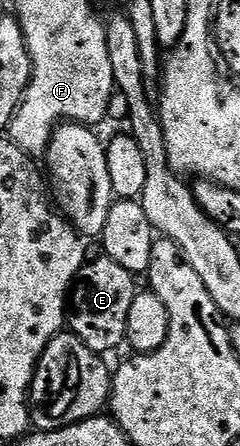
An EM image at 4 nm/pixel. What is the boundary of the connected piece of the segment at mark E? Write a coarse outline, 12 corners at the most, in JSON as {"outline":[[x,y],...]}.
{"outline":[[109,257],[76,276],[66,325],[90,351],[125,344],[137,278]]}

